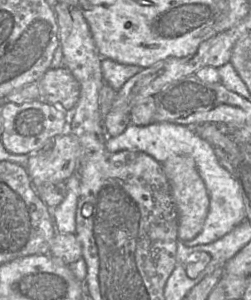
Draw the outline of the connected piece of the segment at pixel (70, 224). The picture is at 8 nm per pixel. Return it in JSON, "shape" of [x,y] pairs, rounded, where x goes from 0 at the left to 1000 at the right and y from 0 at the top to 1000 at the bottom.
{"shape":[[[303,580],[263,600],[263,647],[247,673],[207,700],[223,780],[299,780],[299,723],[315,657],[315,593]]]}

